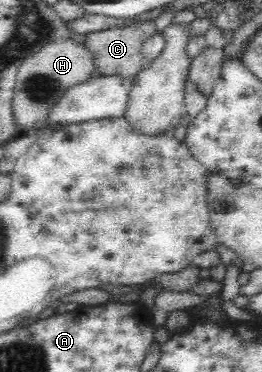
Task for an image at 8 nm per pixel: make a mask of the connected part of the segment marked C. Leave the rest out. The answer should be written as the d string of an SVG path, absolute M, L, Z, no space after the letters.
M134 19L124 25L87 34L84 44L94 53L94 64L102 75L122 75L124 79L132 81L146 65L141 55L143 42L156 32L154 19Z

